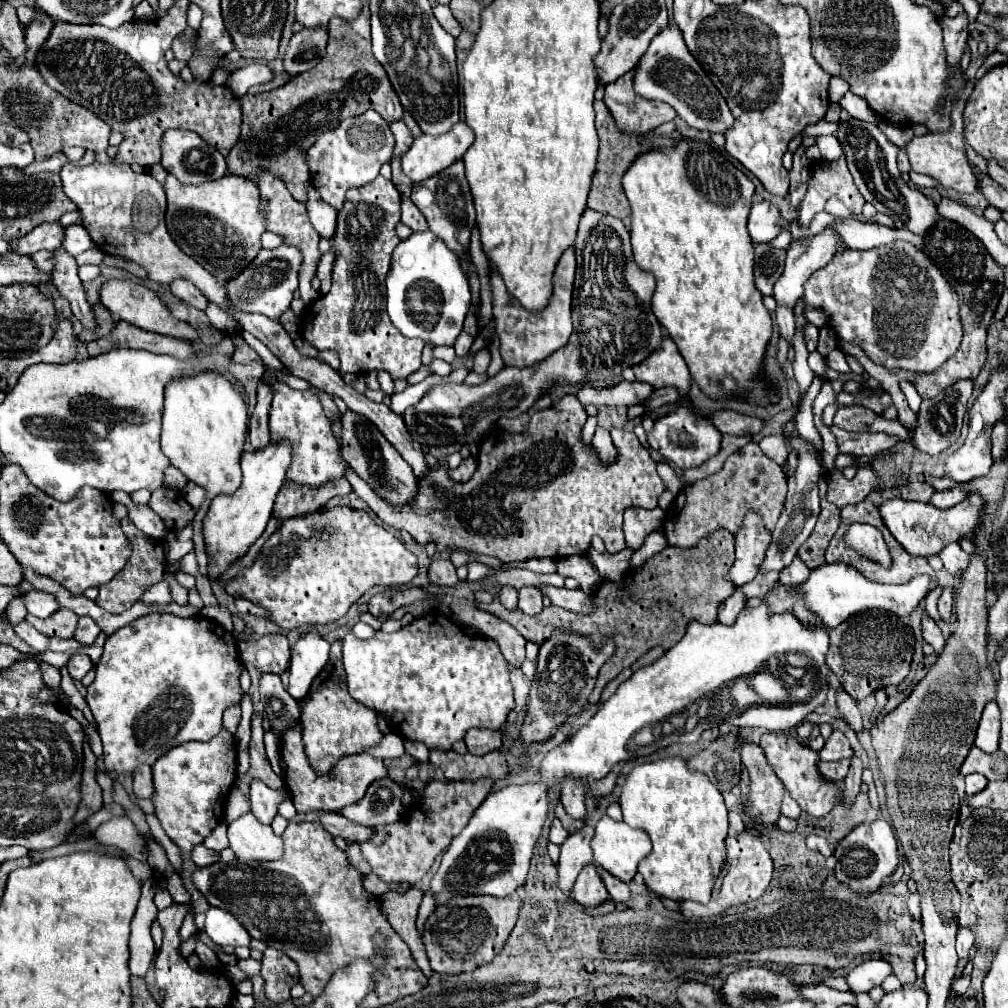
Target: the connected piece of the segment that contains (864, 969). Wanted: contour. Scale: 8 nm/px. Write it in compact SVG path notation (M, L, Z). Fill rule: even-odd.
M870 959L854 967L846 979L854 991L870 991L872 987L880 985L888 975L892 975L892 965L888 961Z

